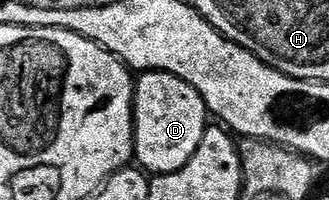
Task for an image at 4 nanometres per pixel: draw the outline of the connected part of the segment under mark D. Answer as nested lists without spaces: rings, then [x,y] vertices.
[[[143,71],[135,82],[134,160],[148,174],[175,173],[197,151],[209,124],[207,104],[192,85],[171,73]]]

